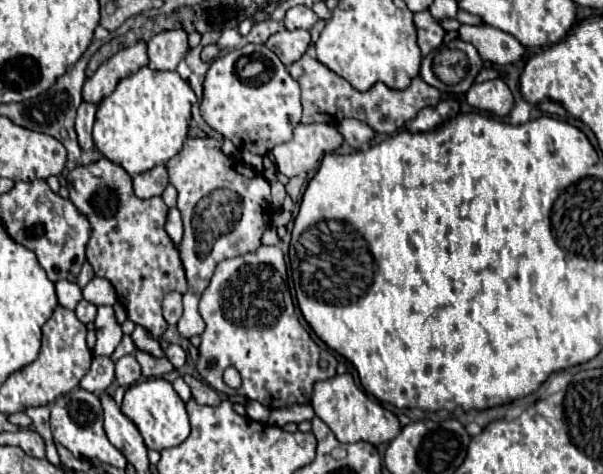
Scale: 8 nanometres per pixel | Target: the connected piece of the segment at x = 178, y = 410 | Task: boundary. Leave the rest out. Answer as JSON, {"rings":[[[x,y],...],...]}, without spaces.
{"rings":[[[164,378],[146,380],[146,382],[138,382],[130,386],[122,400],[122,412],[136,424],[136,428],[140,430],[150,450],[162,452],[166,448],[174,448],[190,436],[190,422],[188,422],[186,406],[176,394],[176,390],[172,388],[172,384],[166,382]]]}

